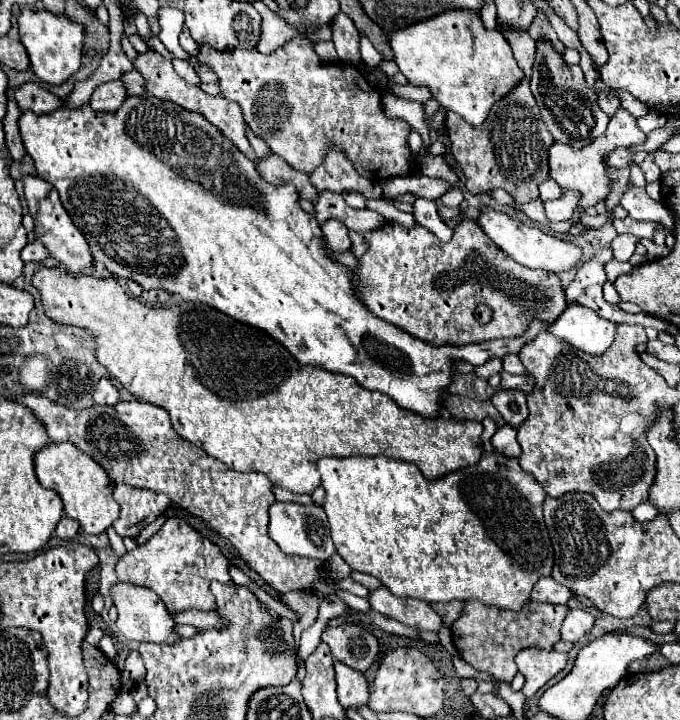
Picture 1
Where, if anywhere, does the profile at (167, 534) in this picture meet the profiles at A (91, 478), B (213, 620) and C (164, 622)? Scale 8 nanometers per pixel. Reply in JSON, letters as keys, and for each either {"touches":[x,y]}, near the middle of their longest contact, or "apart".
{"A":"apart","B":{"touches":[193,608]},"C":{"touches":[149,589]}}

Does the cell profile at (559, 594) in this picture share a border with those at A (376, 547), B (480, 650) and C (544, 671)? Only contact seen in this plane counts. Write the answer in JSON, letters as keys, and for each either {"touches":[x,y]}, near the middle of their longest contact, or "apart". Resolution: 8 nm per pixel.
{"A":{"touches":[535,584]},"B":{"touches":[549,602]},"C":"apart"}

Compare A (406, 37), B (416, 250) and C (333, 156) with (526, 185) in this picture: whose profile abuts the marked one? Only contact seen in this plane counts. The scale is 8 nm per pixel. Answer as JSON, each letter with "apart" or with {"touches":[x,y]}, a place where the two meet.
{"A":{"touches":[500,97]},"B":"apart","C":"apart"}

